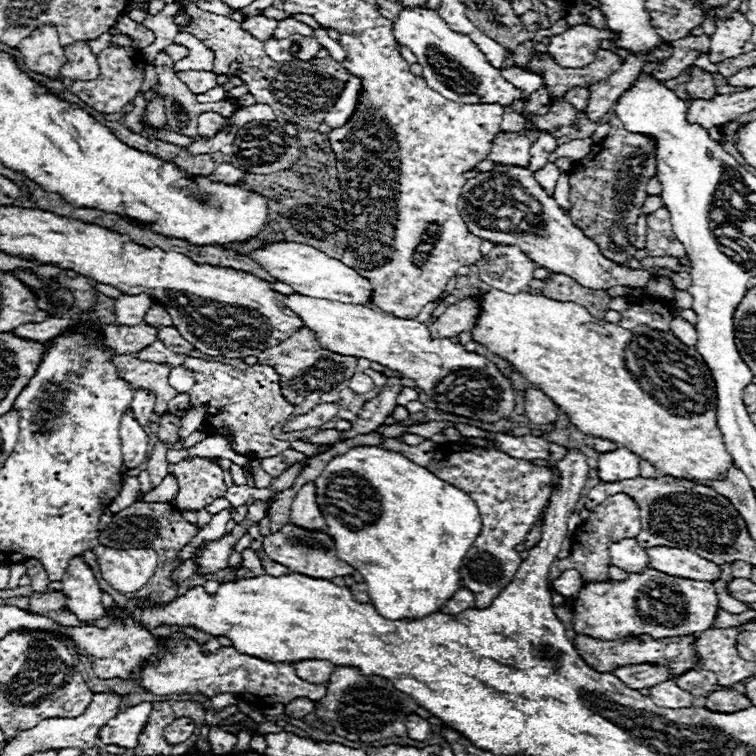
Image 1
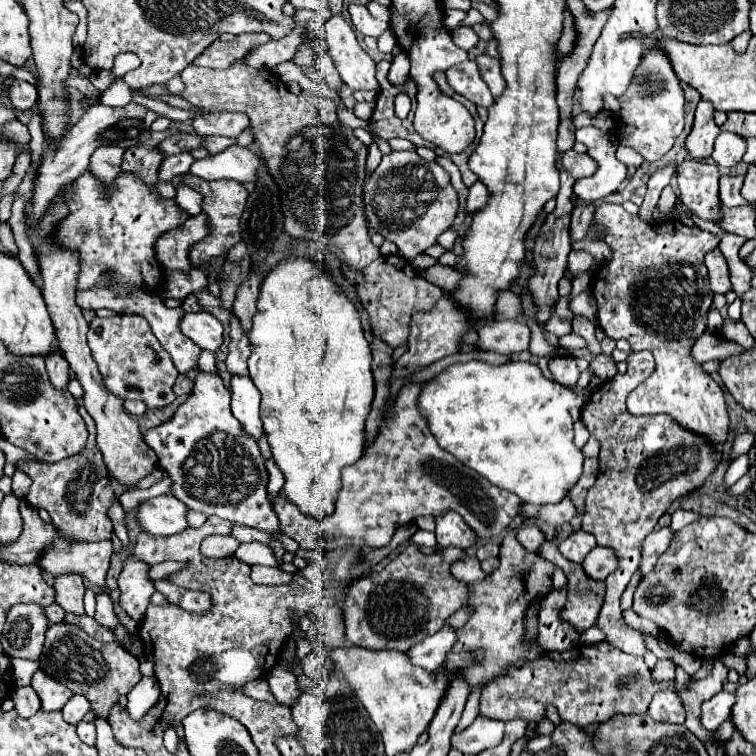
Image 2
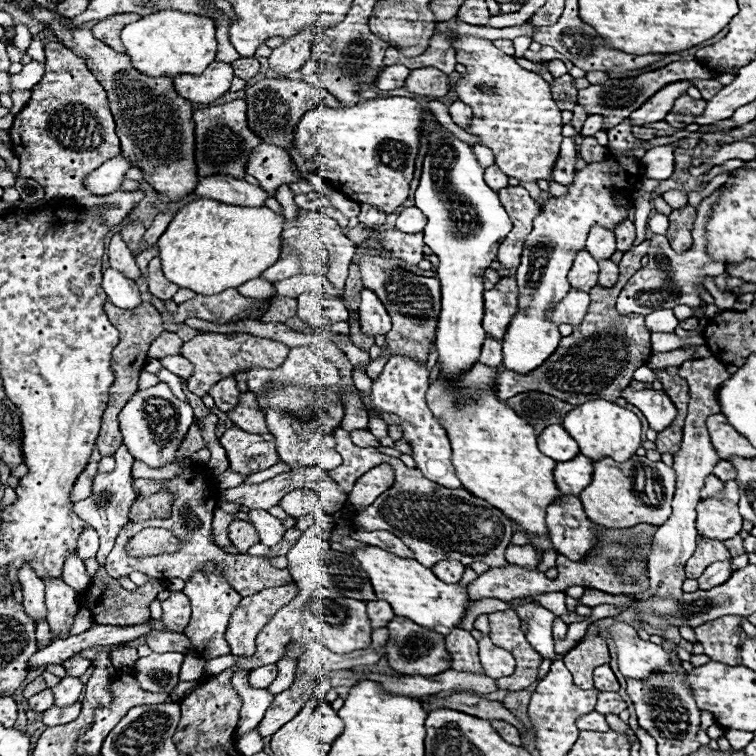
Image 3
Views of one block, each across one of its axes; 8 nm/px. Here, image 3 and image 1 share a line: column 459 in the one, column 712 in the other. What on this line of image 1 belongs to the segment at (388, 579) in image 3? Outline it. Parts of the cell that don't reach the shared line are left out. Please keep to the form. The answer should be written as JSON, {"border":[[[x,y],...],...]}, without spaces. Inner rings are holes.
{"border":[[[724,564],[724,576],[716,580],[716,590],[712,582],[702,580],[684,580],[678,576],[668,576],[664,572],[656,572],[654,568],[642,574],[630,574],[624,582],[590,582],[584,584],[578,592],[578,598],[572,602],[572,624],[576,634],[592,636],[598,640],[618,640],[636,634],[650,634],[656,638],[666,636],[682,636],[682,634],[698,634],[712,628],[718,608],[722,606],[726,612],[740,614],[746,612],[748,606],[736,600],[728,590],[728,582],[732,580],[730,566]],[[718,596],[720,604],[718,604]],[[672,600],[670,606],[660,606],[660,602]]]}

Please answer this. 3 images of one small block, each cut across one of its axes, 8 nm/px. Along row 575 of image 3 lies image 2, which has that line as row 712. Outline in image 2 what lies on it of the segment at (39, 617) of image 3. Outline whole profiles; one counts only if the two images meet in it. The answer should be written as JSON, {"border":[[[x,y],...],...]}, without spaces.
{"border":[[[32,686],[16,688],[12,692],[12,700],[16,704],[16,712],[22,718],[30,718],[30,716],[34,716],[34,712],[40,710],[40,698],[36,696],[36,690]]]}

